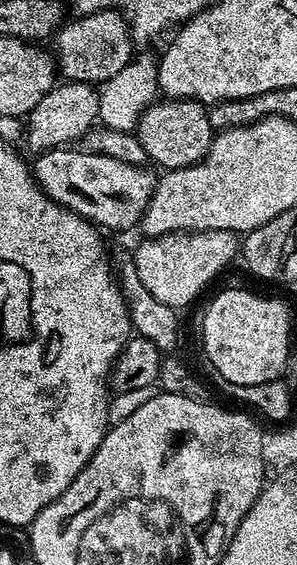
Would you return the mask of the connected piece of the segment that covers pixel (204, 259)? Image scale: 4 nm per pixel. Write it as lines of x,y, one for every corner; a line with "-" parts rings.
228,231
167,233
166,236
143,238
132,260
142,285
159,302
175,309
190,304
222,272
235,257
240,241
237,234

